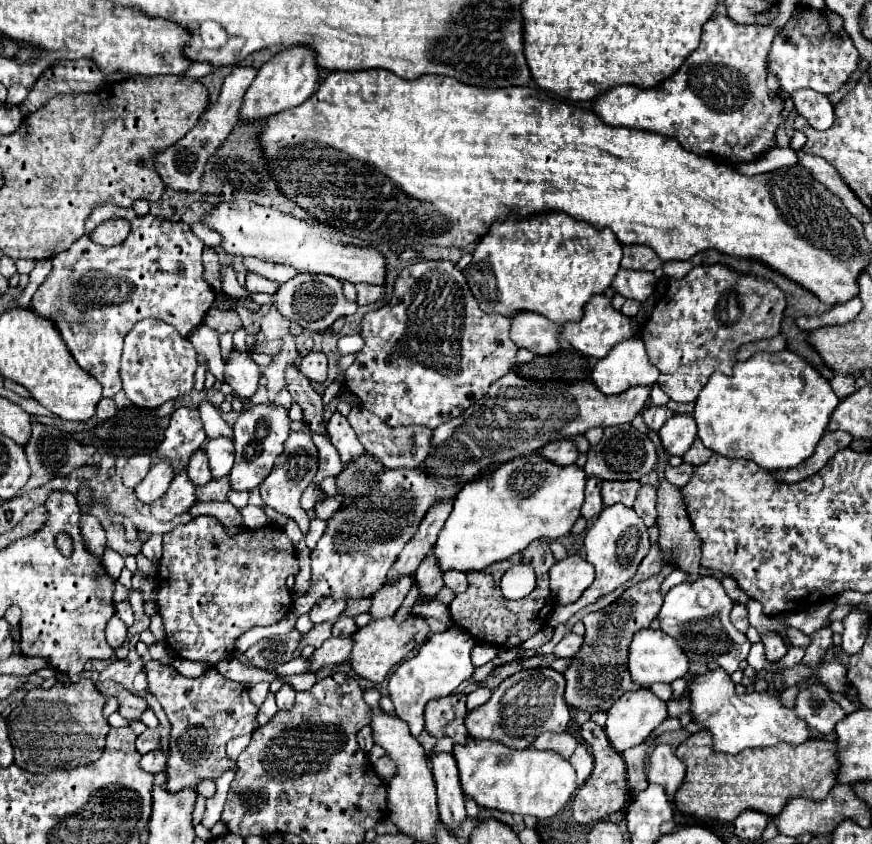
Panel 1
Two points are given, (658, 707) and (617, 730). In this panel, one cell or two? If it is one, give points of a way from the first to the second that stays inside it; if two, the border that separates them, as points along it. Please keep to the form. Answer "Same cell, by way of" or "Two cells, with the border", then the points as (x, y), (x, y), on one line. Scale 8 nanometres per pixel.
Same cell, by way of (636, 712)

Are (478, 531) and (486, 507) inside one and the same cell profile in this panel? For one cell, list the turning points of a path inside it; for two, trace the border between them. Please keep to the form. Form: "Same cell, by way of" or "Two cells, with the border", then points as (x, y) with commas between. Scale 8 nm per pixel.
Same cell, by way of (484, 519)

